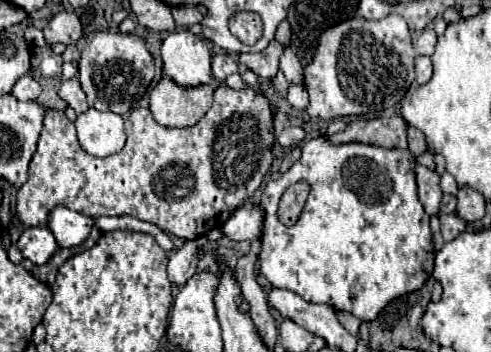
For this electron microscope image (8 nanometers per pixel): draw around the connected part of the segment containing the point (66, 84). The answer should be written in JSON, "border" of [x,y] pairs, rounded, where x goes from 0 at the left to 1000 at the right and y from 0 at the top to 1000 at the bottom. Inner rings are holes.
{"border":[[[153,219],[153,224],[141,224],[141,230],[128,230],[128,241],[124,241],[124,253],[120,253],[120,276],[124,276],[141,304],[149,304],[157,327],[165,327],[165,321],[173,321],[173,315],[181,310],[177,287],[173,287],[173,264],[165,259],[165,241],[161,241],[157,219]]]}

